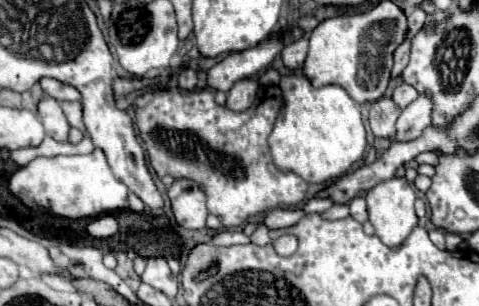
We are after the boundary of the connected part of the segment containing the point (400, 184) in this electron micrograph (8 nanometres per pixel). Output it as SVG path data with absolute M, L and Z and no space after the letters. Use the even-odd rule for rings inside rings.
M393 178L387 182L377 184L367 192L367 210L369 210L369 222L373 224L377 236L391 248L399 248L405 238L411 234L411 230L417 226L419 218L415 214L415 190L405 178Z

